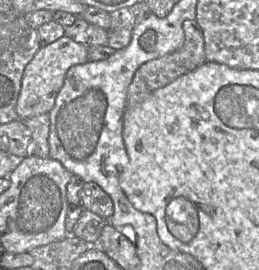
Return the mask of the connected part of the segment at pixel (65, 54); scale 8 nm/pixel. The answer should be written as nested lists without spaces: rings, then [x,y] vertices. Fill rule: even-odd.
[[[63,36],[45,47],[40,47],[23,73],[21,90],[16,104],[18,118],[25,121],[30,117],[49,113],[63,86],[68,69],[88,61],[88,46],[77,43],[67,36]]]

